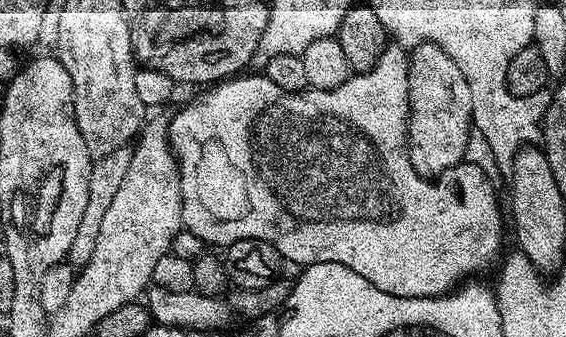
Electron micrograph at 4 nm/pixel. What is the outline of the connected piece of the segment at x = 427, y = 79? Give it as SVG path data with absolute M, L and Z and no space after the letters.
M423 43L414 48L410 52L407 64L409 65L407 152L418 175L438 177L464 162L466 155L463 154L467 151L467 142L470 141L471 135L473 139L469 81L465 81L465 73L457 69L453 57L449 57L449 53L445 53L445 49L441 49L435 43Z

